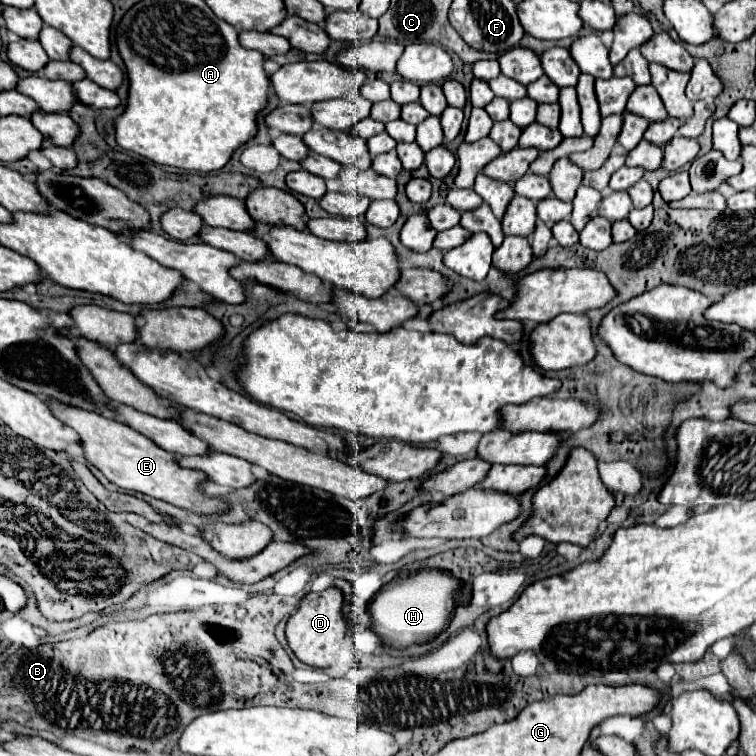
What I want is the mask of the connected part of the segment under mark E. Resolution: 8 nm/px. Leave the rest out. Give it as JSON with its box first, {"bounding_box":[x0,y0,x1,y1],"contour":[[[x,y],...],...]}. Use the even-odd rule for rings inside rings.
{"bounding_box":[48,401,226,515],"contour":[[[48,401],[48,407],[60,421],[70,425],[80,435],[80,445],[84,459],[98,467],[108,481],[114,485],[146,493],[156,499],[164,499],[176,507],[200,513],[200,515],[214,515],[226,509],[226,505],[218,499],[202,497],[198,493],[198,485],[206,481],[206,475],[202,471],[184,469],[176,463],[176,457],[164,449],[160,449],[156,443],[152,443],[148,437],[140,435],[138,431],[114,421],[100,417],[98,413],[88,413],[86,409],[72,409],[72,405],[60,405],[58,401]]]}

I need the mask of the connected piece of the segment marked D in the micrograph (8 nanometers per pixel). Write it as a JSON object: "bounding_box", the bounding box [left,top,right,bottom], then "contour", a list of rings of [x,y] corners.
{"bounding_box":[286,587,348,667],"contour":[[[330,587],[320,593],[306,593],[300,607],[290,615],[286,625],[286,639],[296,657],[312,667],[332,665],[332,655],[342,647],[348,633],[348,617],[344,613],[344,593],[338,587]]]}

